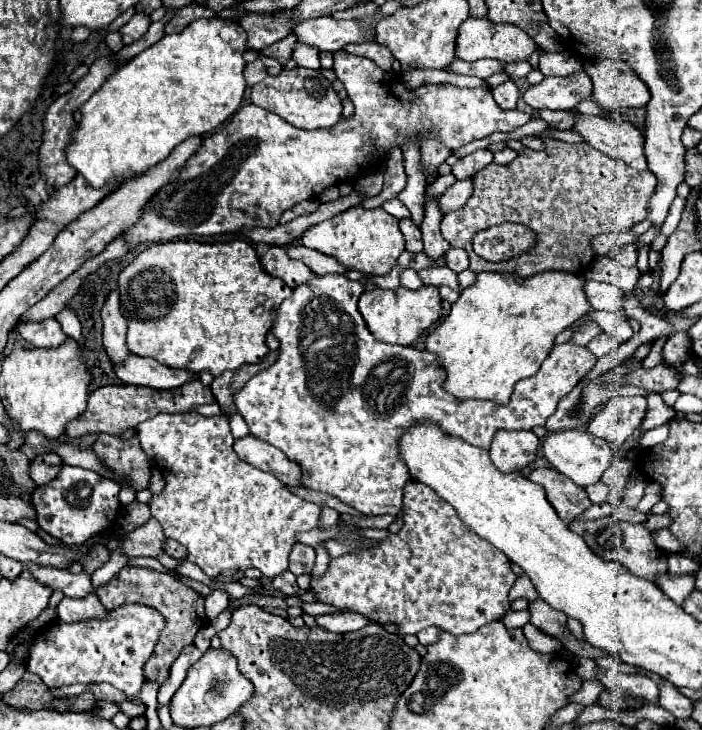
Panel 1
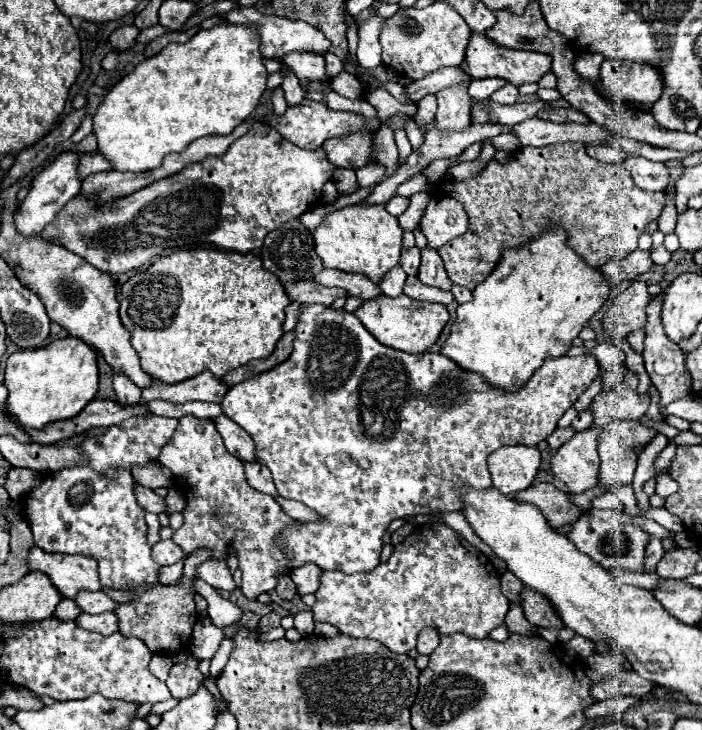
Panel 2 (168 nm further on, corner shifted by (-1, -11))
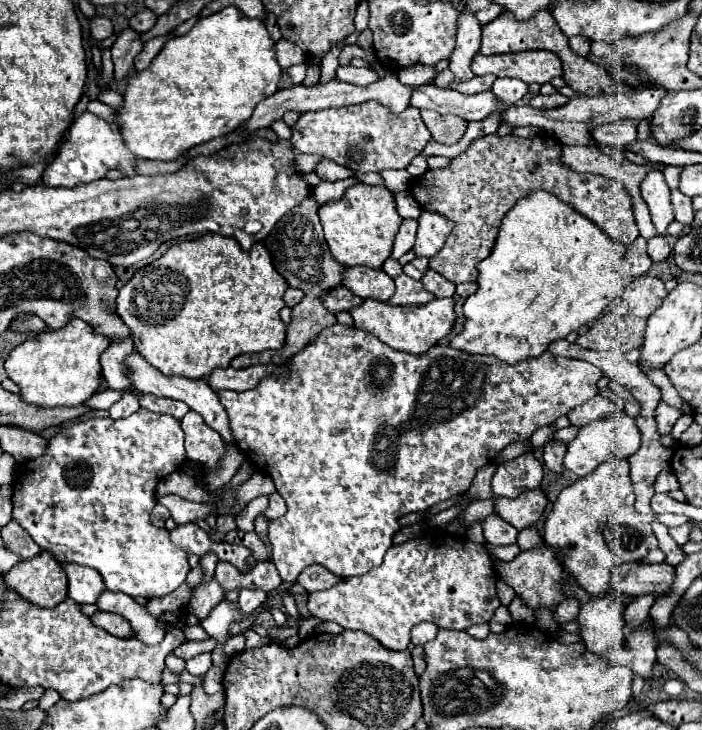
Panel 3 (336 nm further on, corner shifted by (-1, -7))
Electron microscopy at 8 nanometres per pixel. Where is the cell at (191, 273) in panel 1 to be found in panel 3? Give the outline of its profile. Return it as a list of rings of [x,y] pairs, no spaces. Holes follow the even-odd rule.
[[[208,233],[200,239],[182,241],[170,247],[160,259],[138,269],[120,289],[118,313],[132,331],[136,351],[140,351],[148,363],[164,375],[206,379],[212,369],[226,369],[238,355],[262,353],[284,345],[286,325],[278,313],[284,307],[282,295],[286,289],[288,283],[272,267],[272,259],[260,243],[252,245],[250,251],[244,251],[236,239]]]

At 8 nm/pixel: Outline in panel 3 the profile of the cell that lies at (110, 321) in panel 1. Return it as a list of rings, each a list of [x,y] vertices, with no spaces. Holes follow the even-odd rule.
[[[124,391],[122,393],[122,399],[116,401],[112,407],[110,407],[110,417],[112,419],[124,419],[124,417],[130,417],[134,411],[138,411],[140,405],[138,405],[138,397],[132,393],[132,391]]]

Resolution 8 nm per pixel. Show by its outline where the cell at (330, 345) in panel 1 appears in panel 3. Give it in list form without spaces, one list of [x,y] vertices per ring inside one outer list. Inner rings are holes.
[[[334,323],[334,325],[326,327],[324,331],[320,331],[318,337],[312,343],[308,343],[304,349],[300,349],[292,359],[288,359],[284,363],[284,367],[286,367],[284,375],[266,375],[258,381],[258,385],[254,389],[248,389],[248,391],[242,391],[242,393],[224,391],[218,397],[220,397],[220,403],[224,405],[224,409],[230,417],[230,427],[234,431],[238,449],[242,449],[248,455],[248,459],[254,463],[254,467],[260,473],[268,475],[274,481],[276,491],[284,497],[284,501],[288,505],[286,515],[278,517],[270,523],[268,537],[270,537],[270,543],[272,543],[272,557],[274,557],[272,561],[274,561],[282,581],[290,581],[290,583],[296,583],[298,575],[314,563],[320,563],[320,565],[328,567],[338,577],[364,575],[372,567],[378,567],[384,559],[384,553],[392,545],[392,535],[400,529],[398,519],[402,515],[416,513],[416,511],[426,511],[436,503],[442,503],[446,499],[464,495],[480,467],[494,461],[496,455],[506,445],[530,439],[530,435],[538,427],[554,423],[560,415],[566,415],[576,405],[586,403],[588,399],[592,399],[598,393],[596,383],[602,377],[598,367],[594,367],[590,363],[584,363],[580,359],[556,357],[550,351],[546,351],[544,355],[540,355],[536,359],[520,361],[518,365],[508,365],[508,363],[496,361],[496,359],[486,357],[486,355],[470,355],[470,353],[458,351],[458,349],[452,349],[448,345],[434,345],[424,355],[402,353],[402,351],[396,351],[396,349],[384,345],[378,337],[370,335],[368,331],[362,331],[354,325],[348,327],[348,325],[342,325],[342,323]]]

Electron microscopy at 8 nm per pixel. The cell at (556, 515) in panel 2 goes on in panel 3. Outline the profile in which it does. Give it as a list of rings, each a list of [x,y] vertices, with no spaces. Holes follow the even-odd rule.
[[[532,489],[520,493],[516,499],[498,497],[494,505],[494,513],[498,513],[502,519],[506,519],[510,525],[514,525],[518,531],[524,527],[534,525],[544,509],[548,505],[548,499],[542,489]]]

